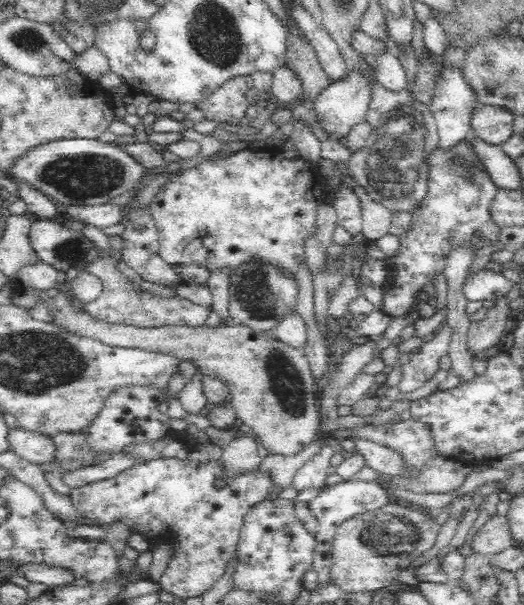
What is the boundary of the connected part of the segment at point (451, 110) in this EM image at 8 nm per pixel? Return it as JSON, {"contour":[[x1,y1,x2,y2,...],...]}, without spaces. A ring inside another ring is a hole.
{"contour":[[445,67,443,76,439,76,439,79,441,79,441,82,435,85,429,108,438,127,438,144,436,149,448,151,474,134,470,121,472,120,471,106,475,104,476,98,474,97,474,90,470,90,470,86,466,85,462,77,461,68]]}

